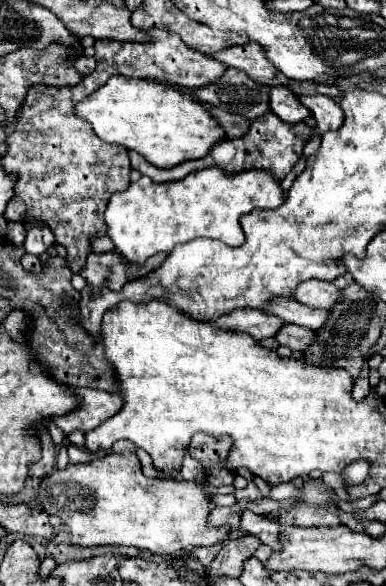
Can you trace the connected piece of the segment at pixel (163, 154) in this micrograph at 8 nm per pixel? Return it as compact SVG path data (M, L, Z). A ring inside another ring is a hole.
M114 75L106 85L76 103L74 115L88 121L104 143L118 143L126 149L136 149L152 165L162 169L176 167L182 161L200 159L220 139L224 139L222 127L206 115L204 105L174 87L146 79Z

